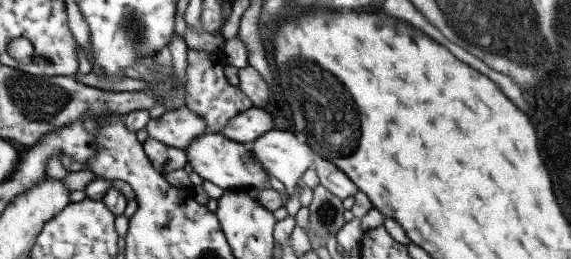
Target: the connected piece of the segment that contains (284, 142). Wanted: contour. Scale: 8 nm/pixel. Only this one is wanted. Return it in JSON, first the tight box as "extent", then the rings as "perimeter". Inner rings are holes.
{"extent":[246,130,316,196],"perimeter":[[[268,130],[246,144],[246,147],[269,176],[283,183],[288,196],[294,193],[300,176],[314,165],[316,158],[306,142],[300,143],[286,130]]]}

